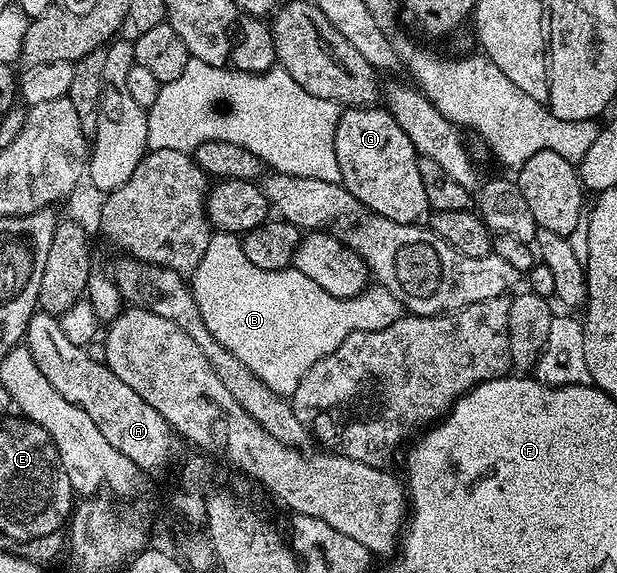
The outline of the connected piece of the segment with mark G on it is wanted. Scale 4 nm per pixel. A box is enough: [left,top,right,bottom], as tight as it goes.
[335,106,431,224]

